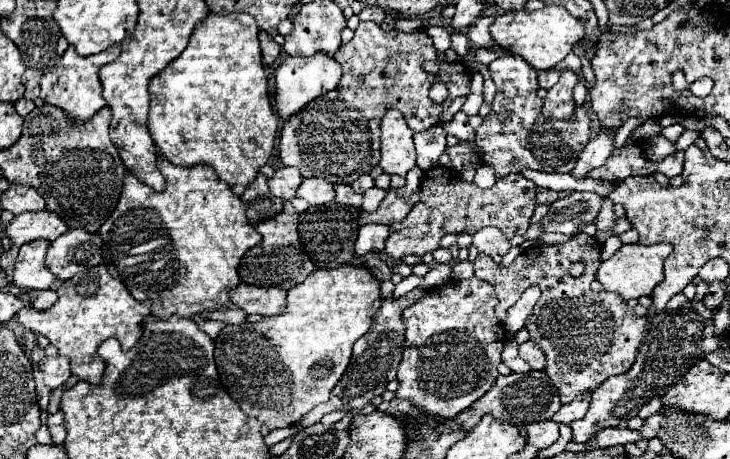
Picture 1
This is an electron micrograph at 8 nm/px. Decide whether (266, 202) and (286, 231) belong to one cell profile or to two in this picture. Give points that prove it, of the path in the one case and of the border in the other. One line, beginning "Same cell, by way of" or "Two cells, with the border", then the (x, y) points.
Two cells, with the border (254, 225), (261, 222), (268, 222), (270, 219), (276, 218), (276, 215), (279, 215), (283, 211), (285, 202)

